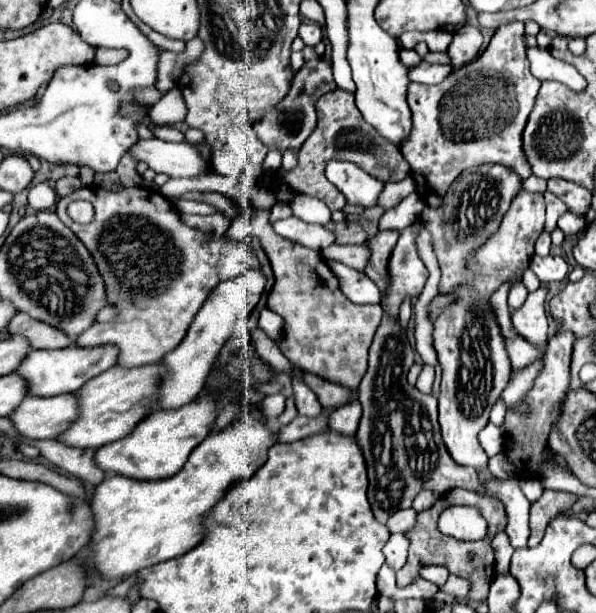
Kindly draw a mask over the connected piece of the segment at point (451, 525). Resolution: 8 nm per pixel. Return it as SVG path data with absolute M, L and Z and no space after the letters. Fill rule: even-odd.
M446 508L440 514L438 528L462 542L474 542L488 536L488 522L476 508Z

